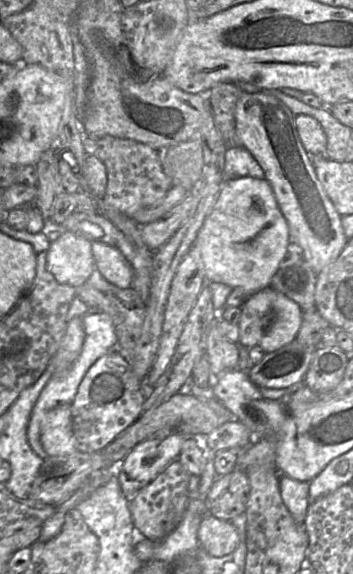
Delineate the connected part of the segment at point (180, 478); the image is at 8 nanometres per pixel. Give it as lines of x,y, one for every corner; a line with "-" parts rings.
175,460
132,498
128,498
134,525
145,538
160,541
179,525
190,502
190,476
183,465

